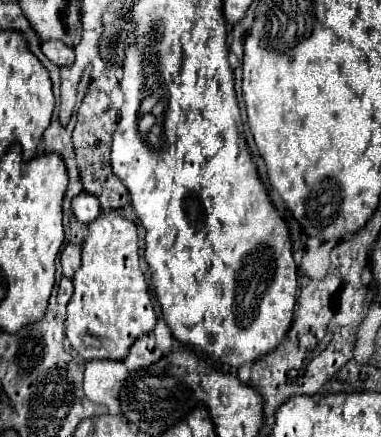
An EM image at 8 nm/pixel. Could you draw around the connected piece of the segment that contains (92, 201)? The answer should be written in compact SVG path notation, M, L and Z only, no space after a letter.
M82 191L80 195L76 195L76 197L72 199L72 211L74 211L74 217L76 217L80 223L84 223L84 225L92 223L92 221L102 213L100 201L98 201L94 195L86 193L86 191Z

